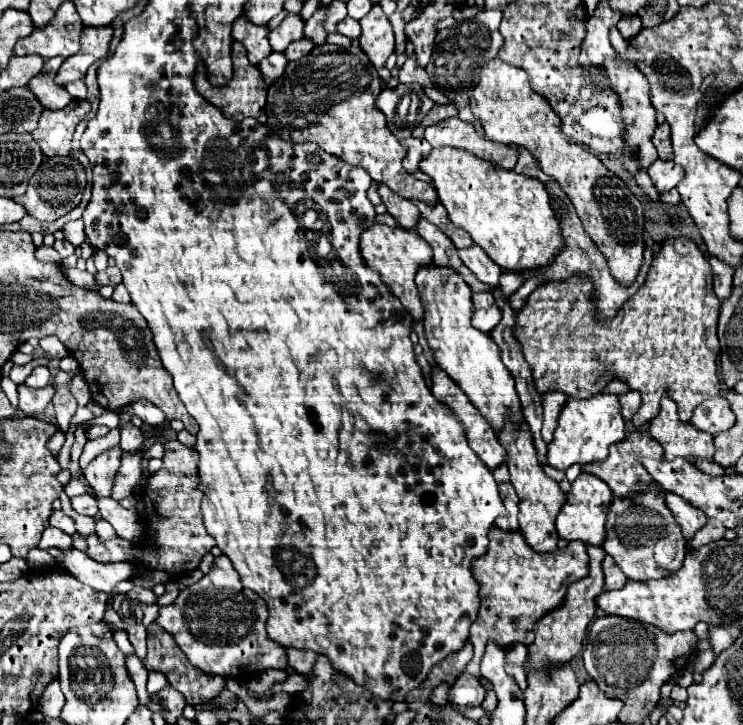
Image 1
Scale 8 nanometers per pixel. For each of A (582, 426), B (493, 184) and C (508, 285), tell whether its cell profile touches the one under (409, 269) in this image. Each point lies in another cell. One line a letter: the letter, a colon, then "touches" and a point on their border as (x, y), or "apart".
A: apart
B: apart
C: apart

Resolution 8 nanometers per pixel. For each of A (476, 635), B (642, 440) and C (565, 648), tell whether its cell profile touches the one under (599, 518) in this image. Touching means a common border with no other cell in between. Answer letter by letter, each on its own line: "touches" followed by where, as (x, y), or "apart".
A: touches (580, 540)
B: touches (602, 480)
C: touches (594, 544)

